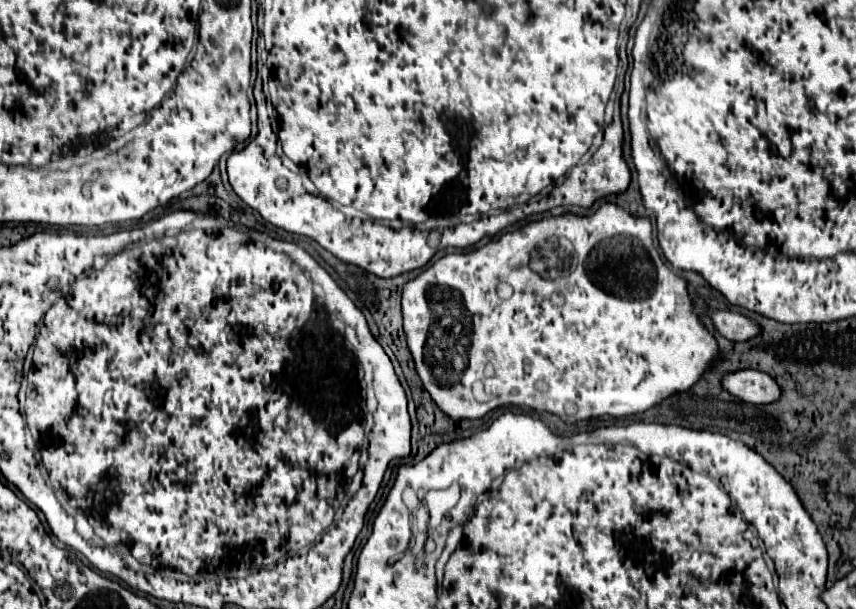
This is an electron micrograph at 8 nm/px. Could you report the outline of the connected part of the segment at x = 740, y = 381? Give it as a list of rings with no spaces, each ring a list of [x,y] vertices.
[[[758,370],[728,372],[722,376],[720,384],[728,394],[752,404],[770,404],[780,396],[778,384]]]

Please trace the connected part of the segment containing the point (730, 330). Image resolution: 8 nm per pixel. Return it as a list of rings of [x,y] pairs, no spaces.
[[[716,310],[710,314],[716,332],[732,342],[744,342],[760,332],[760,328],[746,316],[731,310]]]

